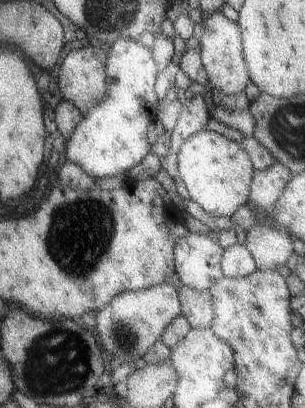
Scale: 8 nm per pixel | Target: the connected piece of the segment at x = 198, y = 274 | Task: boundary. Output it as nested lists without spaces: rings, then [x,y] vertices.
[[[187,232],[178,238],[174,244],[172,259],[179,285],[196,291],[209,290],[222,277],[221,253],[221,247],[209,235]]]

